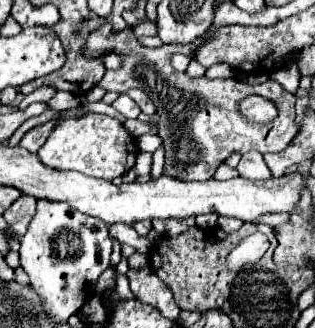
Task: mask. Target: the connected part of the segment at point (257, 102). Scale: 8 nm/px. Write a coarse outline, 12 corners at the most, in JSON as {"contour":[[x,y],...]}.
{"contour":[[261,96],[241,100],[239,108],[253,122],[277,116],[275,104]]}

